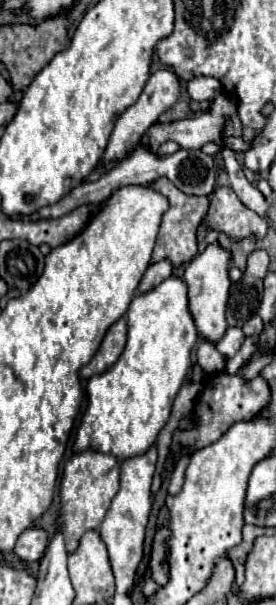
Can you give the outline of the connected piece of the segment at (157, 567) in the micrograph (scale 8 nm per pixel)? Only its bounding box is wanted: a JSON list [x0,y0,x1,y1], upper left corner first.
[147,527,169,585]

